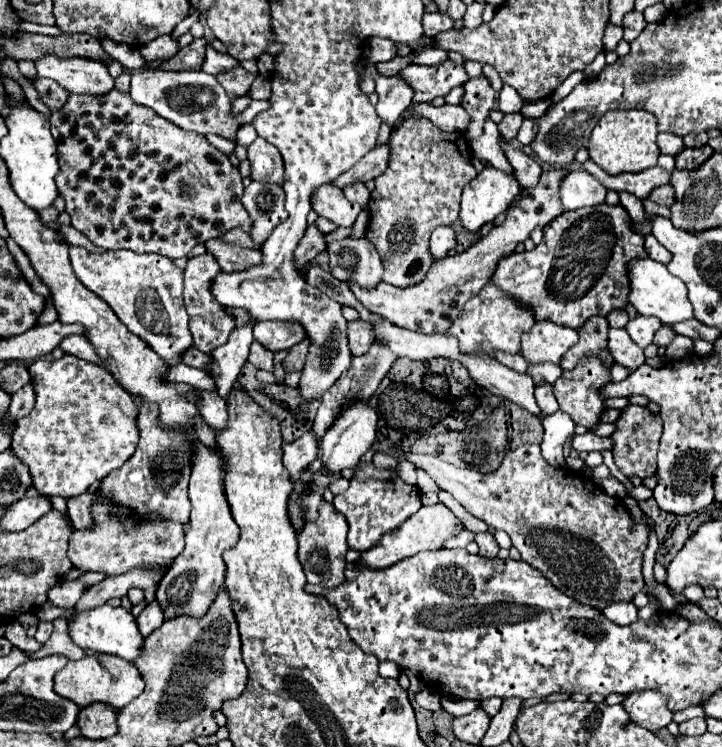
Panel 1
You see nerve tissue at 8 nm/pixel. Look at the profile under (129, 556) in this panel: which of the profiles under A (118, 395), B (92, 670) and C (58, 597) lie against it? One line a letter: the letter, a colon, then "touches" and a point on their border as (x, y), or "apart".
A: touches (135, 446)
B: apart
C: touches (96, 571)

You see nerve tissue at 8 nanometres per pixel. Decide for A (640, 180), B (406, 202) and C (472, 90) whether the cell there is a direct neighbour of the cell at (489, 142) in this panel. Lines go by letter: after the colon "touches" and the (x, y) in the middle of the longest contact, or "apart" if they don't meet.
A: apart
B: touches (470, 149)
C: touches (482, 131)

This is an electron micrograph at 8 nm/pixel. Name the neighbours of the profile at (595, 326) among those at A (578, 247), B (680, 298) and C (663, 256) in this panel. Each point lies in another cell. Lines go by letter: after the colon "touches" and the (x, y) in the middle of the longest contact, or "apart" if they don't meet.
A: touches (591, 318)
B: apart
C: apart

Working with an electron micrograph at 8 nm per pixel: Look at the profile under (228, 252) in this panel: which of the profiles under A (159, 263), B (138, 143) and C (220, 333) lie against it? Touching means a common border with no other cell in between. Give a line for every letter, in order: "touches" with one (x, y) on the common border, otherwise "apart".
A: apart
B: touches (213, 238)
C: touches (215, 259)

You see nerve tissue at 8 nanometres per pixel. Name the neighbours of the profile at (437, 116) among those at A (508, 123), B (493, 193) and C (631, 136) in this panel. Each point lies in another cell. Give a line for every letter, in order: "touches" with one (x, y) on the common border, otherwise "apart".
A: apart
B: apart
C: apart

